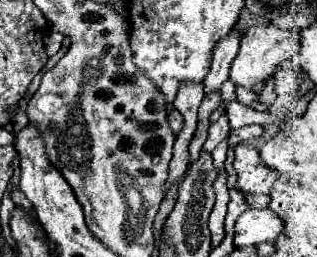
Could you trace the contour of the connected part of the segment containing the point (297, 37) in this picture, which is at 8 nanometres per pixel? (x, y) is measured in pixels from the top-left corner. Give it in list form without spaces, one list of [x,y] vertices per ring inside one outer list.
[[[259,22],[241,36],[241,50],[233,60],[229,78],[233,84],[241,84],[241,86],[253,90],[259,80],[265,80],[275,72],[277,64],[297,56],[299,48],[301,48],[301,32],[299,30],[281,30],[271,22]]]

